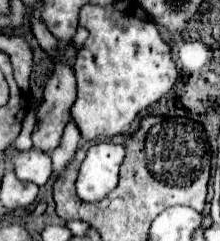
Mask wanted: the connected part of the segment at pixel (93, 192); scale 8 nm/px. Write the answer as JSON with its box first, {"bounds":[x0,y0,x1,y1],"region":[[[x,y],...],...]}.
{"bounds":[76,145,124,201],"region":[[[96,145],[88,151],[76,181],[76,191],[82,201],[104,199],[118,185],[118,169],[124,157],[122,145]]]}

